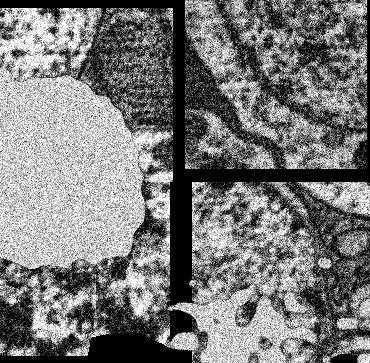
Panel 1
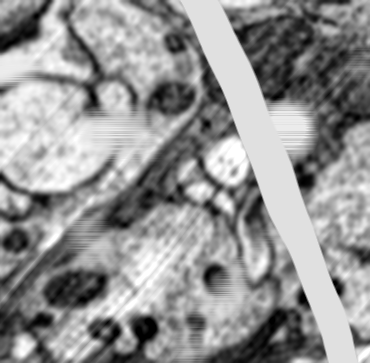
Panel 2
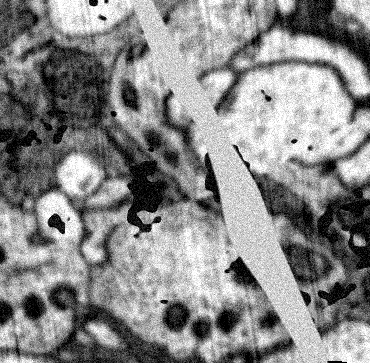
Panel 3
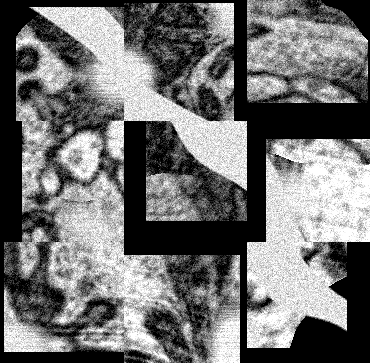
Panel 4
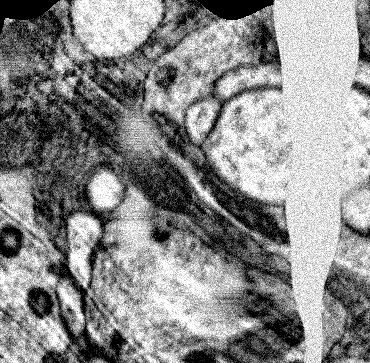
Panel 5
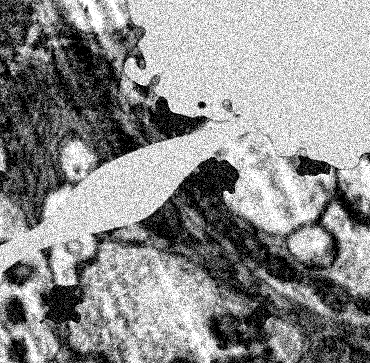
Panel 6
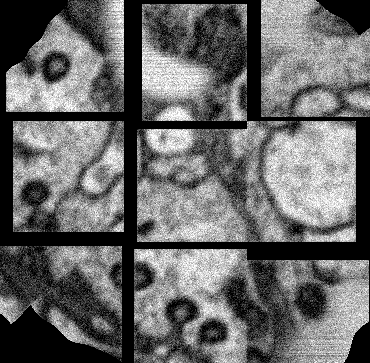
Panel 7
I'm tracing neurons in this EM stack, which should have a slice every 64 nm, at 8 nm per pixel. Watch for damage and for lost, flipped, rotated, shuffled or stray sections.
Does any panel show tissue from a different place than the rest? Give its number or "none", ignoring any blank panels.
1

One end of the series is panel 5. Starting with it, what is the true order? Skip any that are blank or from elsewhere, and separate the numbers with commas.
5, 6, 4, 3, 7, 2

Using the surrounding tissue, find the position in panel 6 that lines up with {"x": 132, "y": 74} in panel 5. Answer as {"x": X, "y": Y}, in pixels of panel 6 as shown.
{"x": 107, "y": 51}

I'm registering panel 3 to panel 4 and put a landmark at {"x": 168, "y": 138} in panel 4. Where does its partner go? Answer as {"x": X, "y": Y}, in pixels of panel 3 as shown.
{"x": 120, "y": 158}

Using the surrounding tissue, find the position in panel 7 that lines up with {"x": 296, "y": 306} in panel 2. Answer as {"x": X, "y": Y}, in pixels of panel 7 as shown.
{"x": 38, "y": 206}

